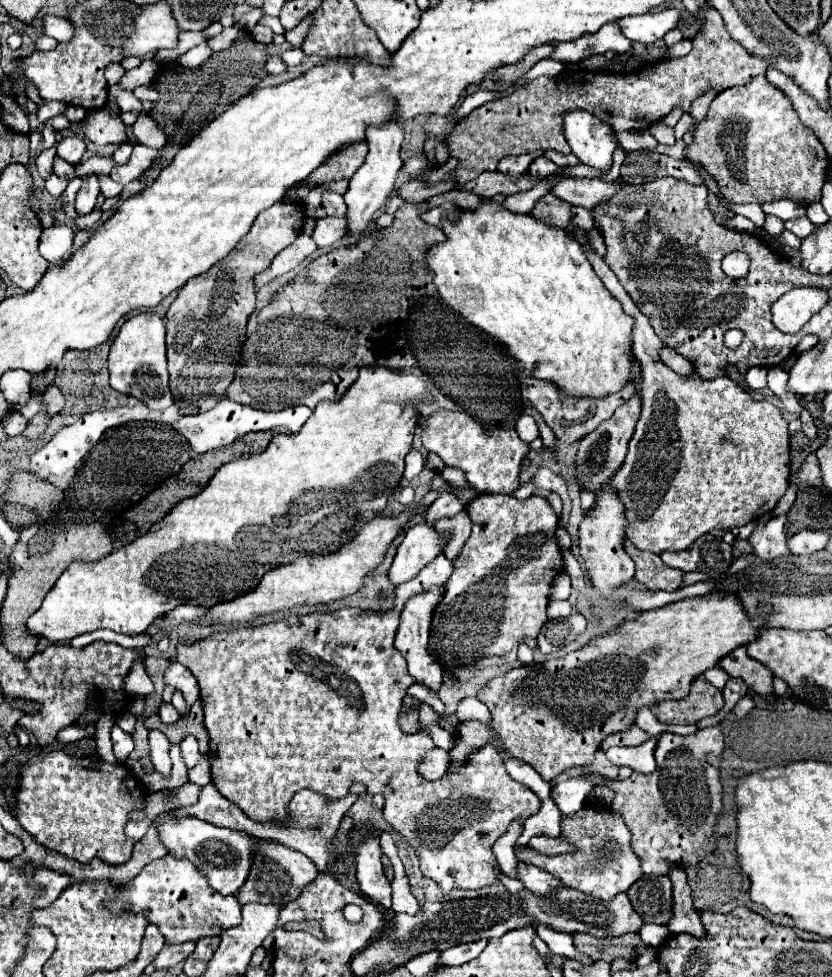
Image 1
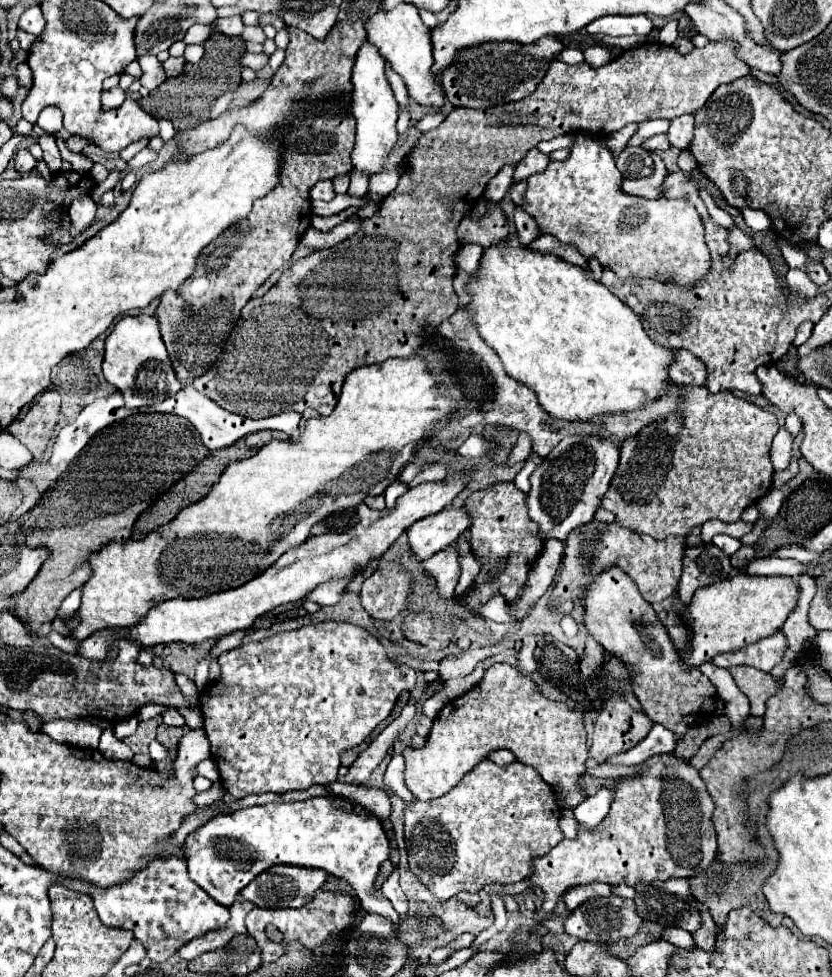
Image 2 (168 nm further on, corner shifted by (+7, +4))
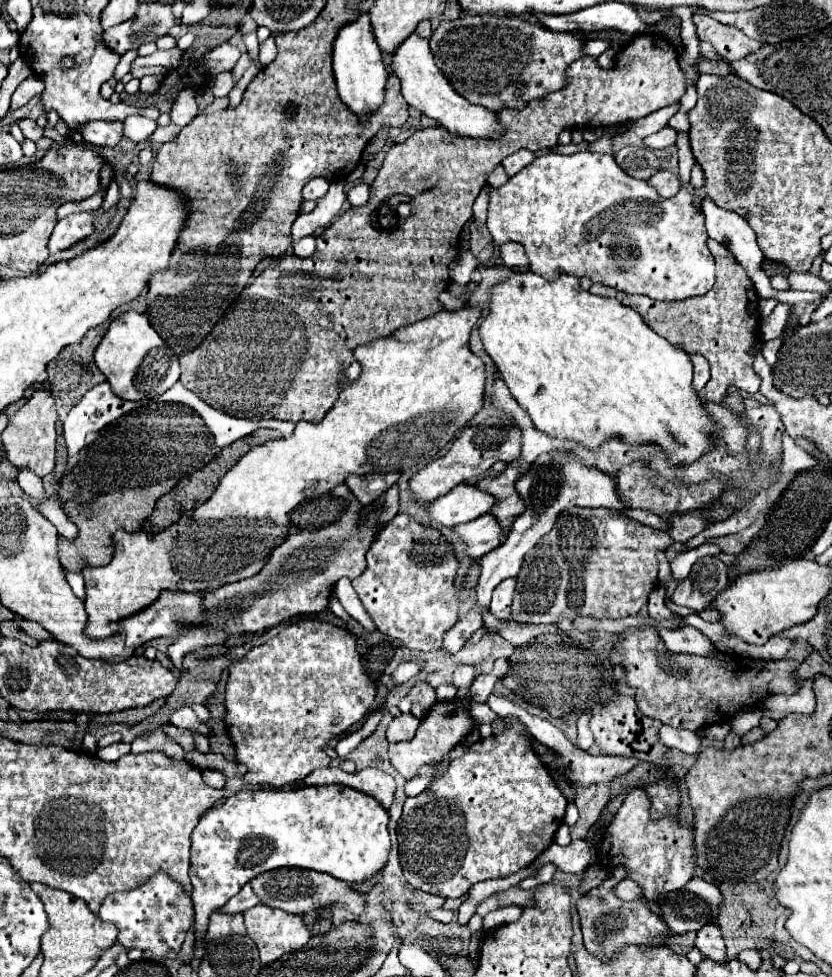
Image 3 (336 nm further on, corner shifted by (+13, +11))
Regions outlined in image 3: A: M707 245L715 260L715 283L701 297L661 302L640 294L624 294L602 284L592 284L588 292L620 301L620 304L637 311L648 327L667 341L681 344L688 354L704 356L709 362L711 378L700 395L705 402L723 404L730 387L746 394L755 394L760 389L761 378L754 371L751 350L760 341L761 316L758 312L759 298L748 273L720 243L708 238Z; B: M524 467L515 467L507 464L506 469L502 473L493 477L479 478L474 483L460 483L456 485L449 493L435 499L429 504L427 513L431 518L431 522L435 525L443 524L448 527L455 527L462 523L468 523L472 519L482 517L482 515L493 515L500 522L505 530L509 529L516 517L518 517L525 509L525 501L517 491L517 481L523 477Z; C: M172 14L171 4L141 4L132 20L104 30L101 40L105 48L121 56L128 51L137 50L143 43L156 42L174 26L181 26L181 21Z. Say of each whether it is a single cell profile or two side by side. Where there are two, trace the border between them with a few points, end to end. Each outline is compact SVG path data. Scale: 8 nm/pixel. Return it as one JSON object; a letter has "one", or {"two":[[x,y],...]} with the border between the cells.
{"A":"one","B":{"two":[[474,483],[476,486],[489,492],[495,499],[495,504],[489,513]]},"C":"one"}

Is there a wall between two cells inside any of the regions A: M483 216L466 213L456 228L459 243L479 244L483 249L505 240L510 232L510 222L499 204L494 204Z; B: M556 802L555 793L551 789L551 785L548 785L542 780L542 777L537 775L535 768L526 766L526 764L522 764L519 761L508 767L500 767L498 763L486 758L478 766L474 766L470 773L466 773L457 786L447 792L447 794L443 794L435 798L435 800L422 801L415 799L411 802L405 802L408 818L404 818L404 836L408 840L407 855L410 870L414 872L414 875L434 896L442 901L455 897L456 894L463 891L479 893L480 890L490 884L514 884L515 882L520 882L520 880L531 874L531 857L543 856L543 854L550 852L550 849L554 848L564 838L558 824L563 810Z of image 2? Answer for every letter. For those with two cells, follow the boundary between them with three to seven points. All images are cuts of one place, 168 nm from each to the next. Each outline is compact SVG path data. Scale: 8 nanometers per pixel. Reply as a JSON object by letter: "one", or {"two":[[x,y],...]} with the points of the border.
{"A":"one","B":"one"}

